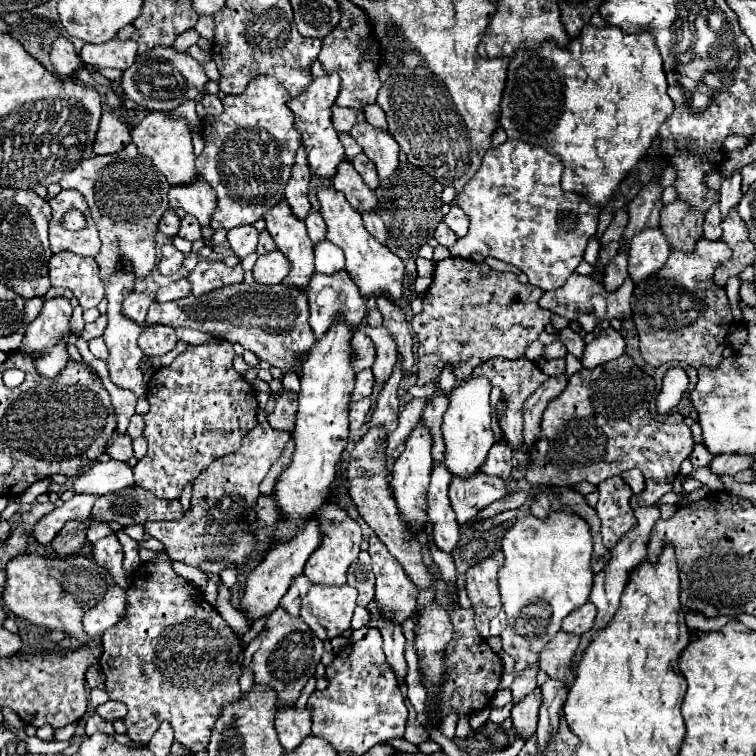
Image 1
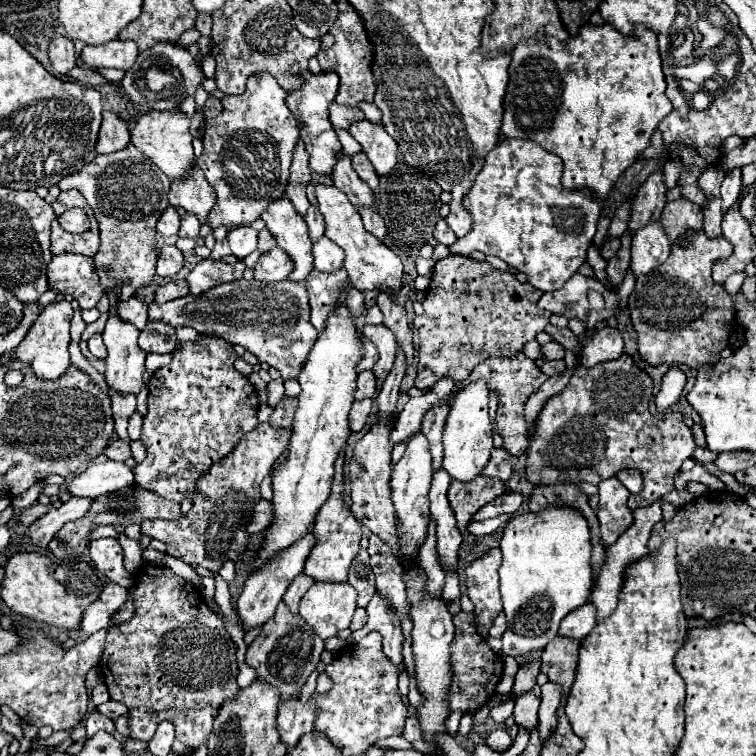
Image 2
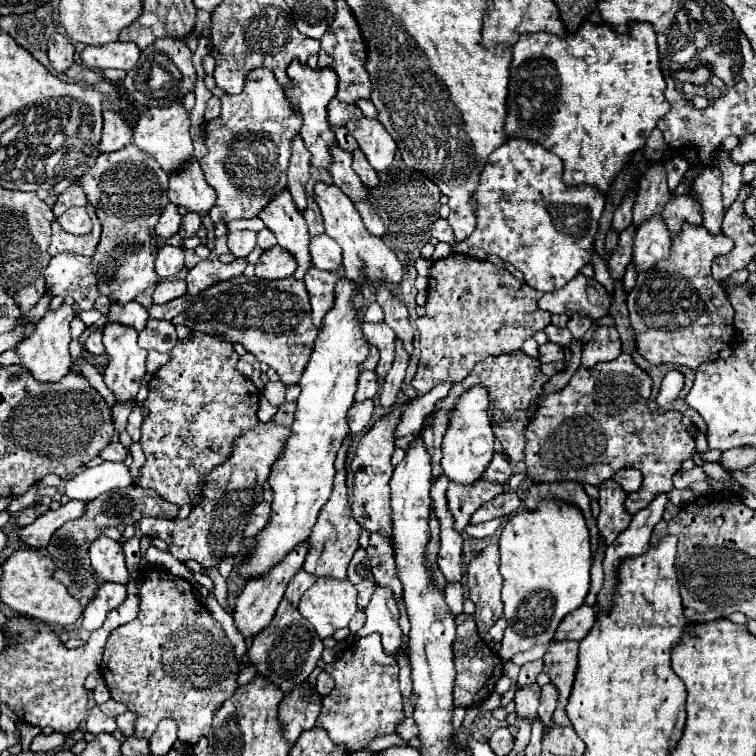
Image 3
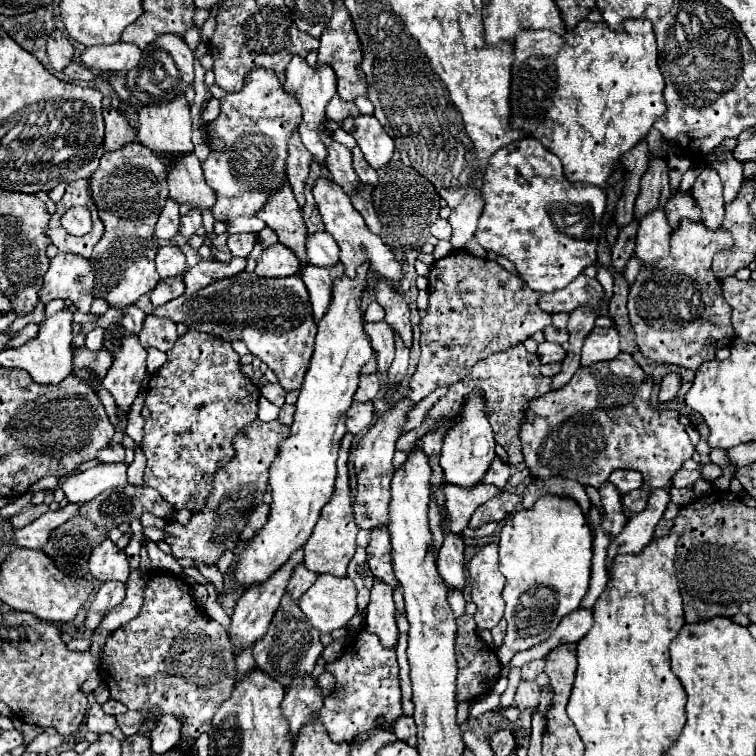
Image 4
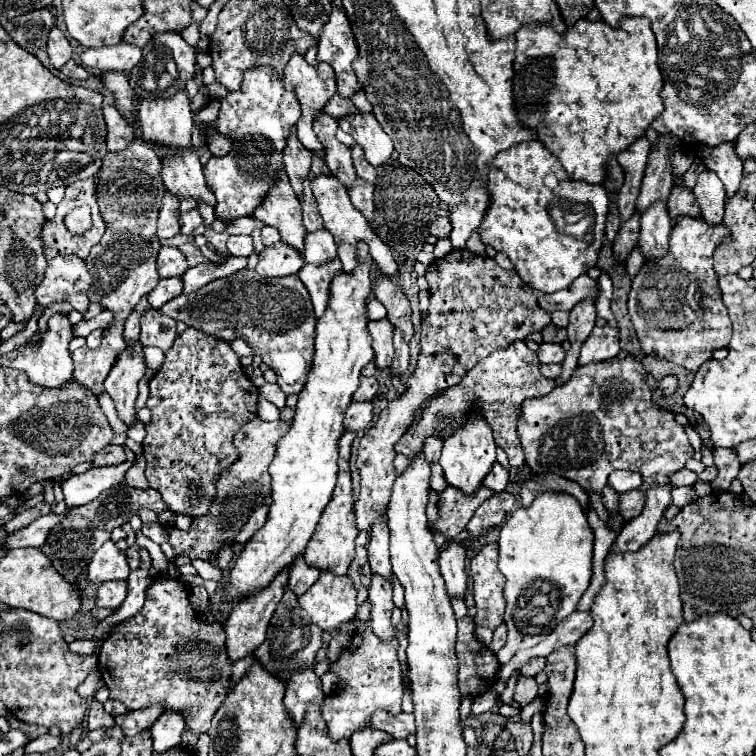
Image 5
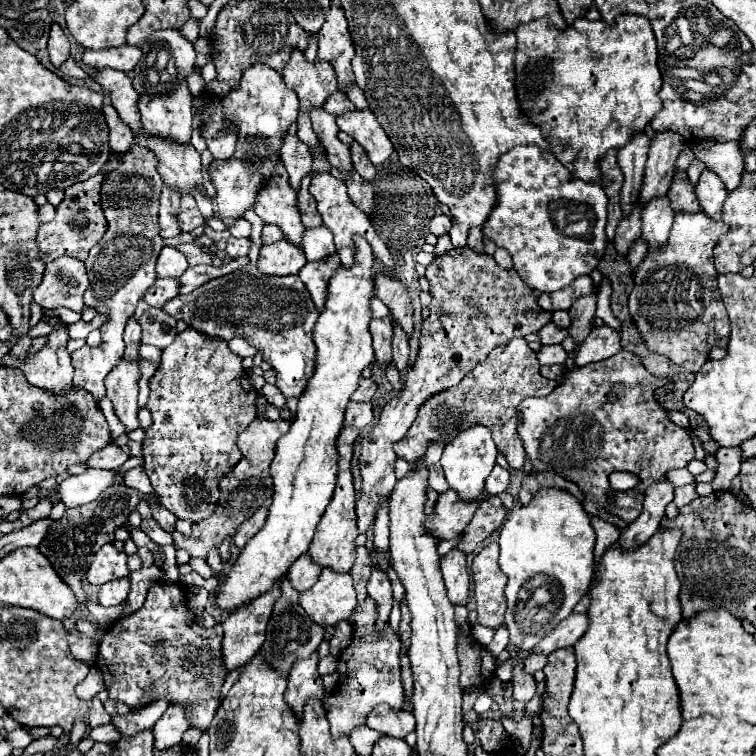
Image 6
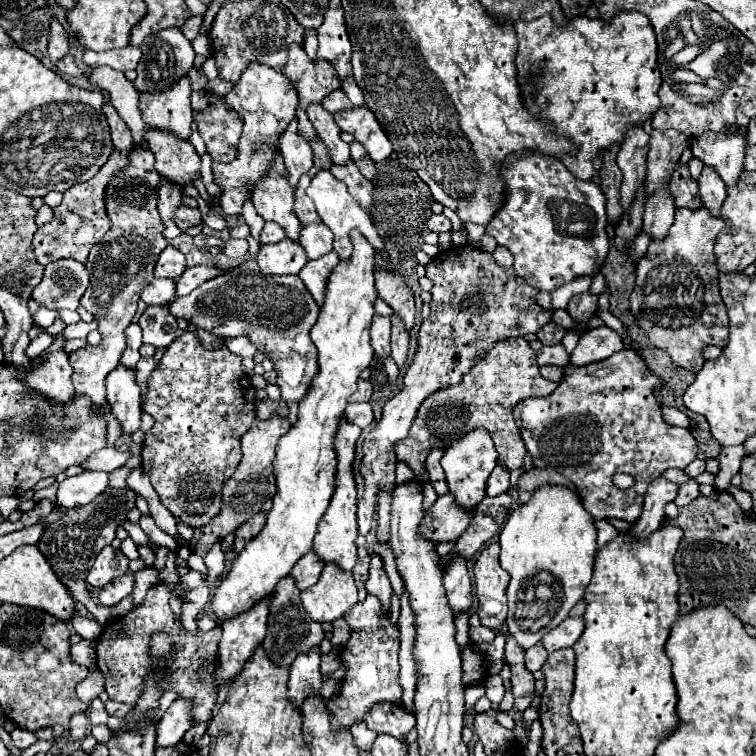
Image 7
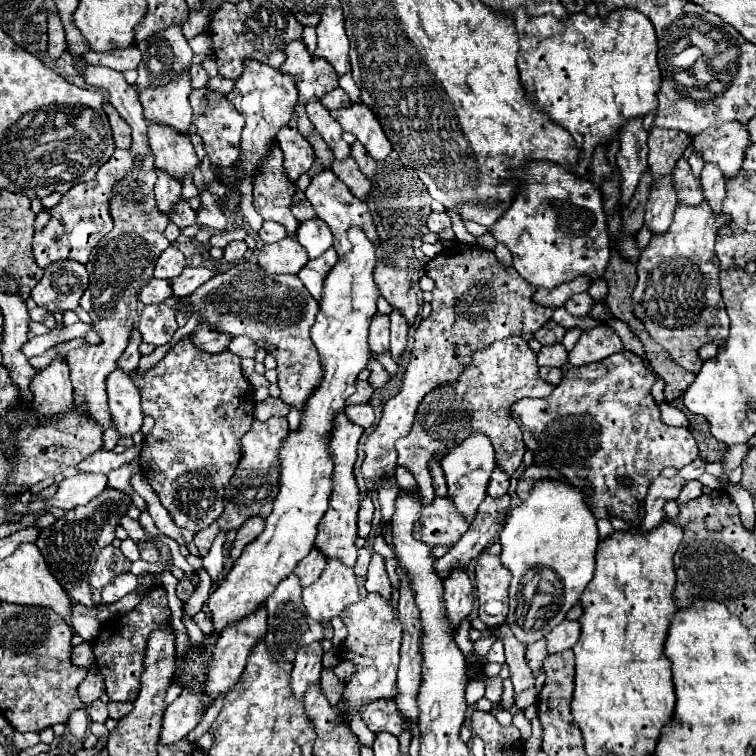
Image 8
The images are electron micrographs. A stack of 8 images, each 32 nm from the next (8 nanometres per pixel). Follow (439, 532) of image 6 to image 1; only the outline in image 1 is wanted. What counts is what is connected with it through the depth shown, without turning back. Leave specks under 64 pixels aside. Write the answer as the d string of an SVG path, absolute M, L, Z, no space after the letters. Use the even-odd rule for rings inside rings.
M476 472L476 476L468 476L468 480L454 478L450 482L450 502L460 524L466 524L468 520L476 518L480 510L504 496L504 480L498 476L488 476L484 472Z

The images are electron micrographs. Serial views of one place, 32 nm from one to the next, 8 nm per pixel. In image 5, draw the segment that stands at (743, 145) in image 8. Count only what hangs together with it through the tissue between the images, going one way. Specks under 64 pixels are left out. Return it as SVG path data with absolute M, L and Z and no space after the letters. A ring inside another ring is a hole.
M720 144L716 148L704 148L700 150L700 160L706 164L706 168L714 170L718 178L726 186L726 198L734 196L736 188L740 188L740 182L744 178L742 174L742 160L734 152L734 144Z

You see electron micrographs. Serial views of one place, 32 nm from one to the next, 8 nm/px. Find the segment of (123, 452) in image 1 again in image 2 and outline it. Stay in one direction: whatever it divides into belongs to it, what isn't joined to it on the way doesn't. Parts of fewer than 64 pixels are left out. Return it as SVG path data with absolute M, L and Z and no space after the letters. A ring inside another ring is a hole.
M118 438L118 440L114 440L114 442L112 442L112 446L108 446L108 448L104 450L104 454L106 454L110 460L120 460L120 462L124 462L124 460L132 458L130 442L128 442L128 440Z

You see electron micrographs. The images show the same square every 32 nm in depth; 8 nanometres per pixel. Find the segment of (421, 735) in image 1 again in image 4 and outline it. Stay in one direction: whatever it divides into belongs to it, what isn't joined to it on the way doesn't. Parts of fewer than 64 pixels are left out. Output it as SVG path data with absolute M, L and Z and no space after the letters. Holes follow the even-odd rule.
M402 716L402 718L398 718L398 720L394 722L392 730L394 730L394 734L398 736L398 740L404 740L404 742L406 742L408 738L416 736L416 724L414 724L414 718L412 718L412 716Z

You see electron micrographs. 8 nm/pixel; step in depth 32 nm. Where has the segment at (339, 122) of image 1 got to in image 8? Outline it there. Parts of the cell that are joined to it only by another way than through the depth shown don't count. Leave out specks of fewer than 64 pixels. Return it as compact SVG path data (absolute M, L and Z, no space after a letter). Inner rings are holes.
M336 88L336 90L328 92L328 94L322 98L322 104L324 104L324 108L328 108L328 110L338 110L338 108L348 108L352 102L350 102L348 94L346 94L342 88Z

